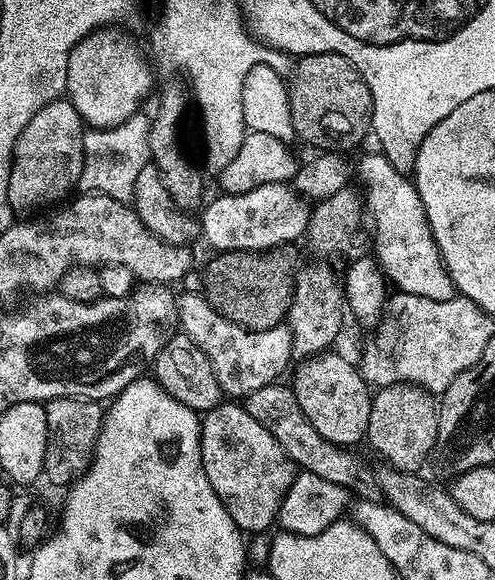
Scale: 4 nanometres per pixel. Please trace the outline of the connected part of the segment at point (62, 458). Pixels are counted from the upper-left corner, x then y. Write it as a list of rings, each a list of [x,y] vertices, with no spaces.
[[[54,397],[46,402],[48,417],[48,443],[43,473],[55,485],[70,487],[80,481],[95,460],[95,449],[103,431],[105,409],[98,401],[85,401],[77,397]]]

